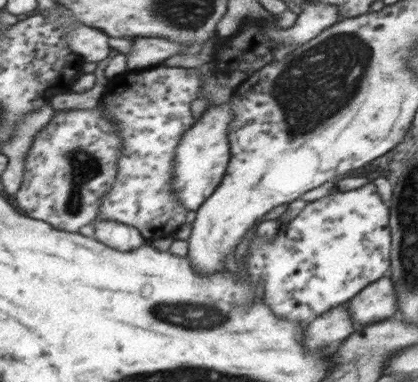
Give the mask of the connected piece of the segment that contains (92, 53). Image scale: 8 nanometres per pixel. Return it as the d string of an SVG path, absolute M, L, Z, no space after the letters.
M79 24L66 35L66 40L69 40L69 48L82 56L82 60L86 63L99 63L107 58L111 51L108 38L109 36L100 29L84 24Z

